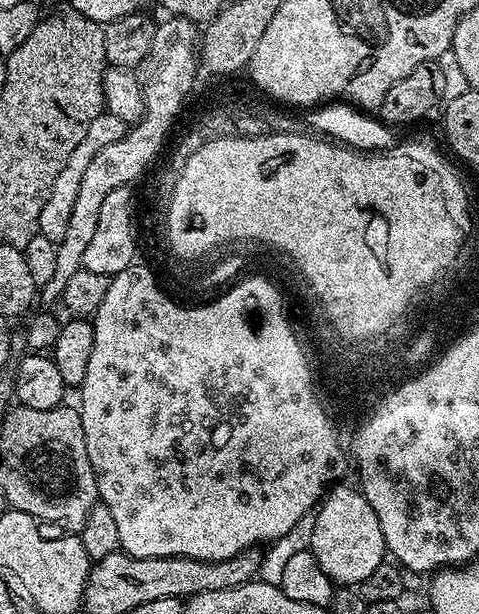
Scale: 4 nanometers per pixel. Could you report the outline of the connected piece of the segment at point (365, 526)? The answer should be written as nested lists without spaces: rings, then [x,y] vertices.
[[[353,484],[337,485],[325,494],[324,500],[317,506],[314,525],[310,528],[309,550],[316,555],[316,563],[324,567],[324,575],[328,575],[335,586],[358,587],[387,560],[388,550],[384,543],[384,531],[380,531],[380,519],[376,519],[376,511],[372,511],[361,488]]]

